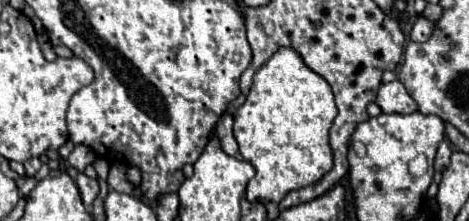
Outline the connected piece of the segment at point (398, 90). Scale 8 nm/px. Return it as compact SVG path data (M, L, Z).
M396 79L392 83L382 83L378 89L376 103L384 113L414 113L418 111L416 101L410 97L406 87Z

